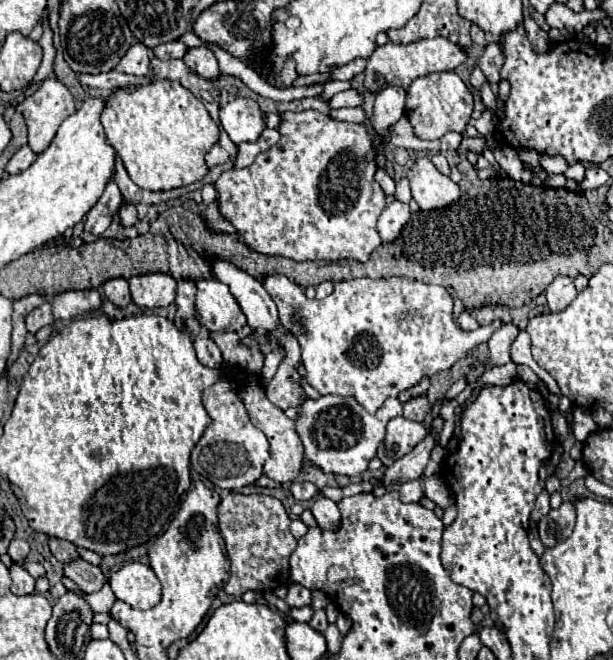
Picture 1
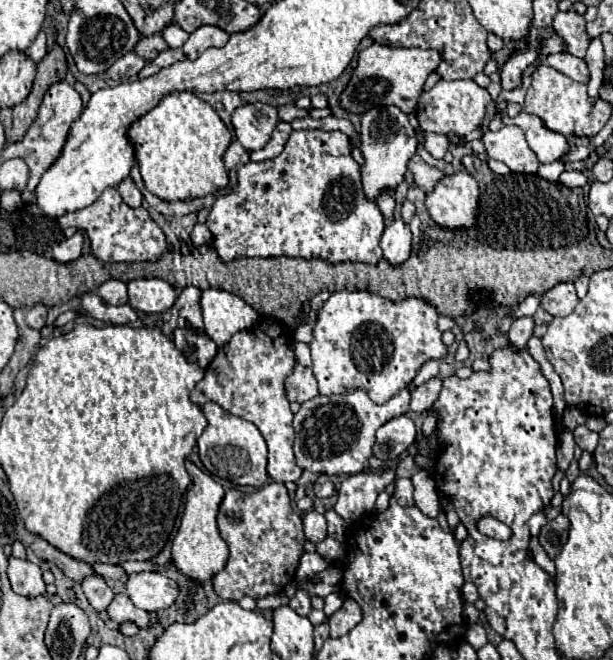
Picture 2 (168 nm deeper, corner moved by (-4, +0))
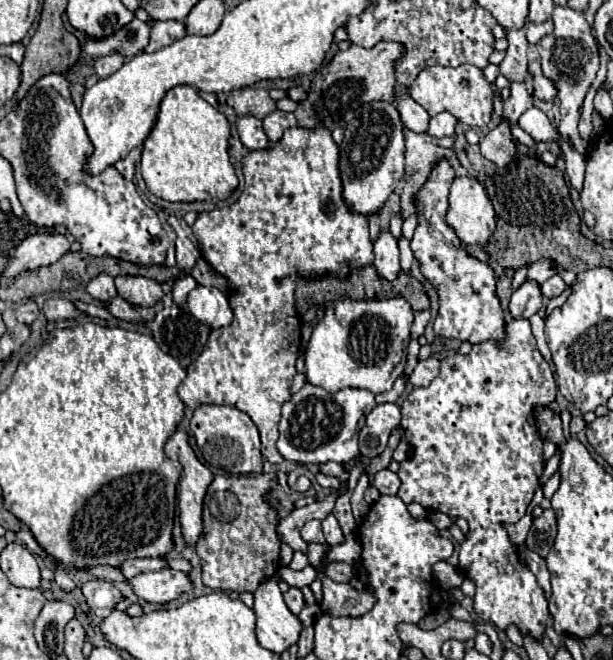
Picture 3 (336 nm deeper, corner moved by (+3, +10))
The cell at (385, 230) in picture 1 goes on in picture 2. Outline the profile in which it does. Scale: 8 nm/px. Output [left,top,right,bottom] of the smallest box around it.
[381,218,411,264]

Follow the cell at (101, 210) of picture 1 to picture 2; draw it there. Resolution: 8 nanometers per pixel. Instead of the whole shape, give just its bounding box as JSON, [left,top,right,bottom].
[53,232,83,262]

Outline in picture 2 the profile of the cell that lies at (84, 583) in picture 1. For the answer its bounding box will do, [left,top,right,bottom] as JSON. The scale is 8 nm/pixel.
[81,574,113,612]

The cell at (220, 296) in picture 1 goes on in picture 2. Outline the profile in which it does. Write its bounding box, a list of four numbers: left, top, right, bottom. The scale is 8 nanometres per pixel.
[201,288,261,348]

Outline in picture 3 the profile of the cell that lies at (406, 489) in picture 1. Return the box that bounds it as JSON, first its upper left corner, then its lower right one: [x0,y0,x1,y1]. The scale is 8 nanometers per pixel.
[372,468,400,494]

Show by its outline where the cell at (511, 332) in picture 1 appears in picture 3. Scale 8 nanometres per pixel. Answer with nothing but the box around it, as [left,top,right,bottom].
[510,280,542,318]

